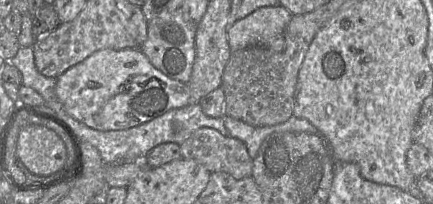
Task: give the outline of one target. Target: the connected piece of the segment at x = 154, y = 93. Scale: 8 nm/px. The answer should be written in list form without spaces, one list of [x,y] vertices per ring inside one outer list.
[[[140,48],[101,49],[57,77],[55,93],[66,112],[98,131],[125,130],[136,127],[172,109],[190,105],[190,89],[155,68]]]

